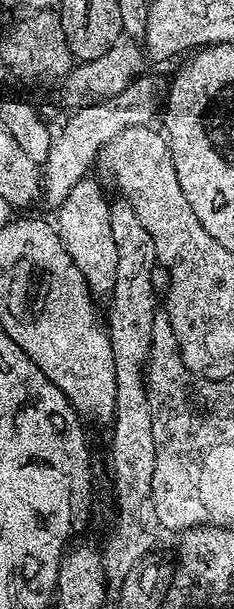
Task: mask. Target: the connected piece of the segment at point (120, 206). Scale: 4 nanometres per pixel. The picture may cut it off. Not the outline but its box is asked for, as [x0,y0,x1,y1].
[101,197,161,593]

